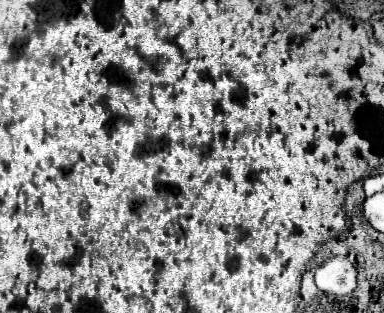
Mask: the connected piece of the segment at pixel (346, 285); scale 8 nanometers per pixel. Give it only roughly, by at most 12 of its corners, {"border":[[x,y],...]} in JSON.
{"border":[[334,256],[316,272],[322,292],[348,296],[356,288],[356,268]]}

